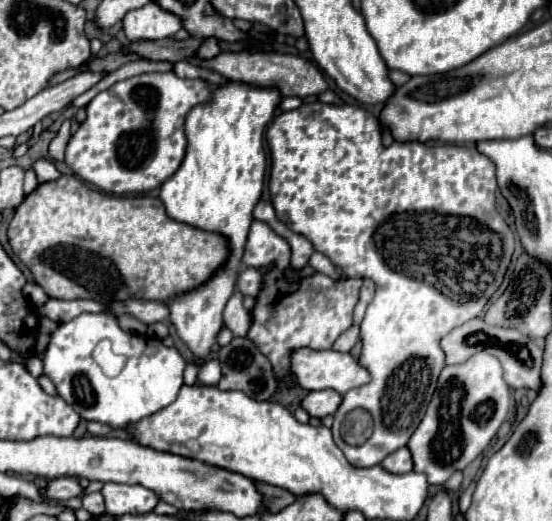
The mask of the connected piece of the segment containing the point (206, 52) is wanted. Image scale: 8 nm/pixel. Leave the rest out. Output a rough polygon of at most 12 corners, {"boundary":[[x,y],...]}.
{"boundary":[[204,38],[200,58],[214,58],[220,52],[218,38]]}

